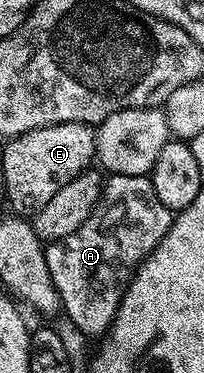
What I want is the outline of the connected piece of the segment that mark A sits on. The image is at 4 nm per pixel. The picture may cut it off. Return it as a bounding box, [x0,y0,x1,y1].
[45,173,175,338]

